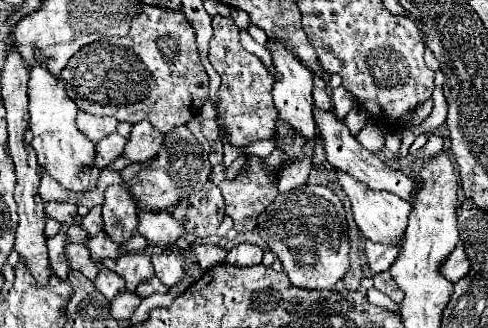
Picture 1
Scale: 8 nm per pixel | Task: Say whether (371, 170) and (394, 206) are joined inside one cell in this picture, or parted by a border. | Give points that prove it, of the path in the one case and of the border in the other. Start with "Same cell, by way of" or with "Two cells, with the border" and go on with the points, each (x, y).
Two cells, with the border (336, 170), (348, 173), (351, 177), (362, 181), (375, 191), (388, 191), (405, 201), (412, 201)

